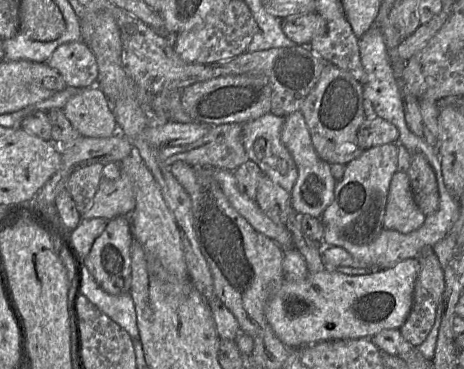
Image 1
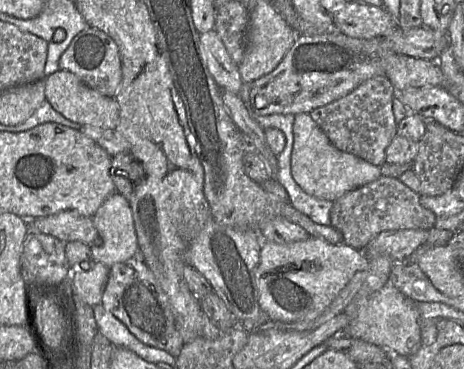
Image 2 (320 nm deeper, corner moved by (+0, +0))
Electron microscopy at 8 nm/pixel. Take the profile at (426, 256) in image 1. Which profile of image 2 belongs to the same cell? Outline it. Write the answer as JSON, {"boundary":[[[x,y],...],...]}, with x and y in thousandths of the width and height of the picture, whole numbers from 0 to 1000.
{"boundary":[[[819,477],[778,507],[756,515],[716,547],[711,612],[737,637],[737,659],[782,678],[817,631],[860,621],[927,623],[938,604],[938,580],[912,561],[905,528],[858,482]]]}

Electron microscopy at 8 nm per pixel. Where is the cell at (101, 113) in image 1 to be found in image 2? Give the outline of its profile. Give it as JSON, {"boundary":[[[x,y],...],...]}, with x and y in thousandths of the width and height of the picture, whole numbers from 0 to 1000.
{"boundary":[[[127,187],[97,211],[97,266],[110,287],[147,325],[177,341],[205,341],[224,350],[248,350],[256,328],[252,274],[200,244],[157,198]]]}

